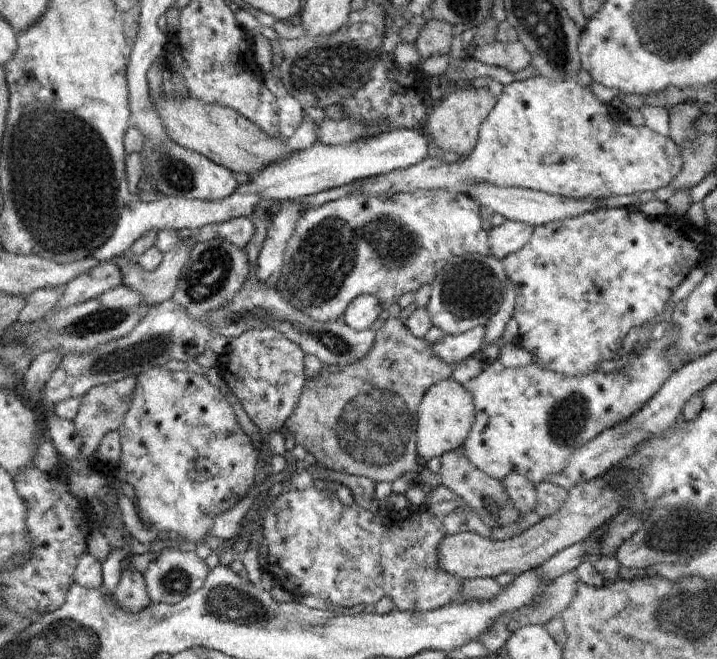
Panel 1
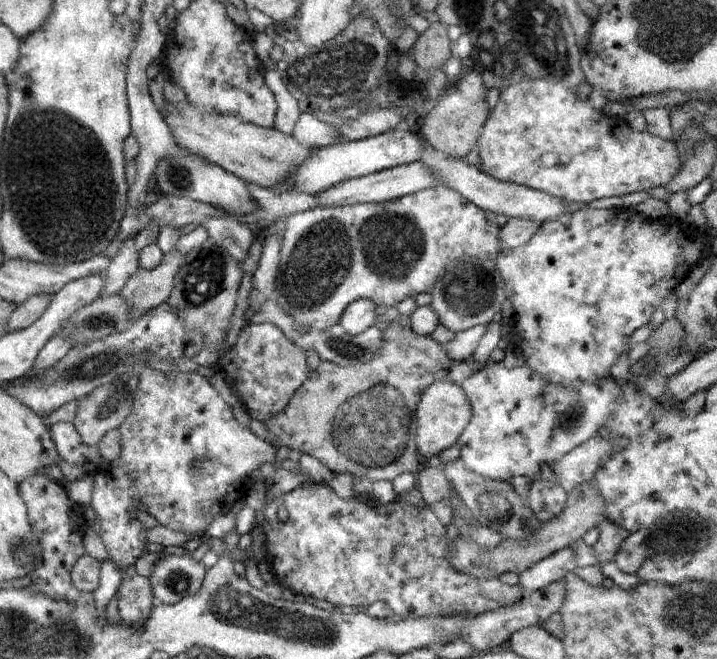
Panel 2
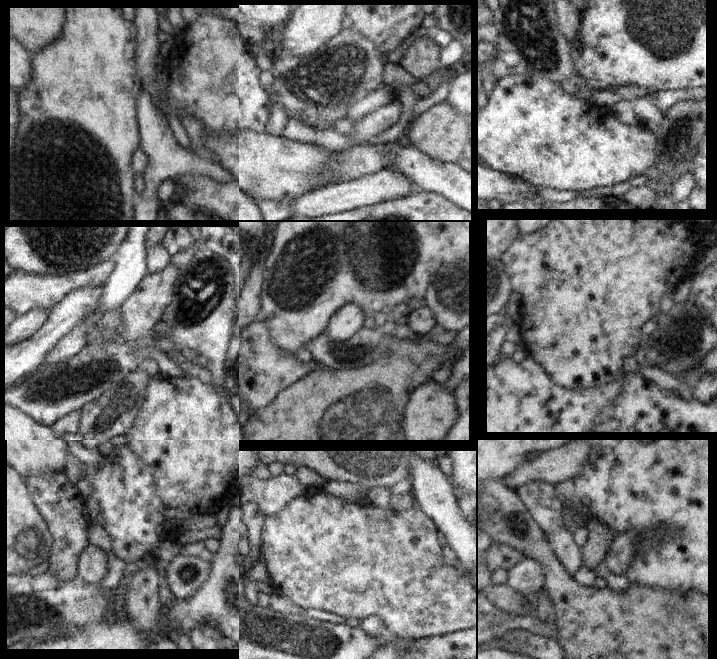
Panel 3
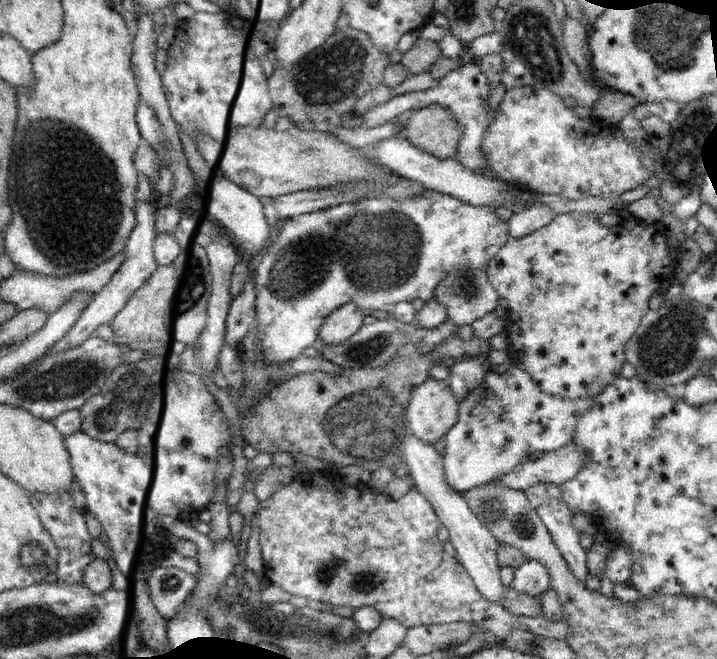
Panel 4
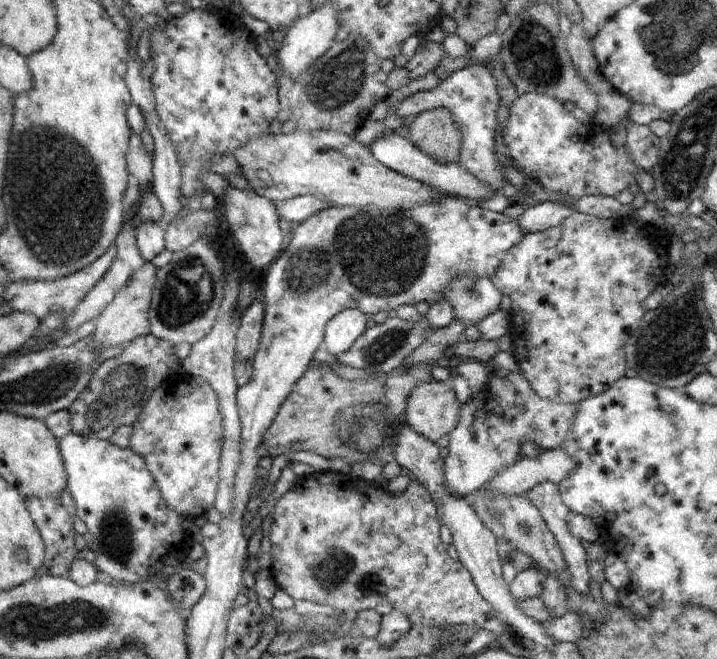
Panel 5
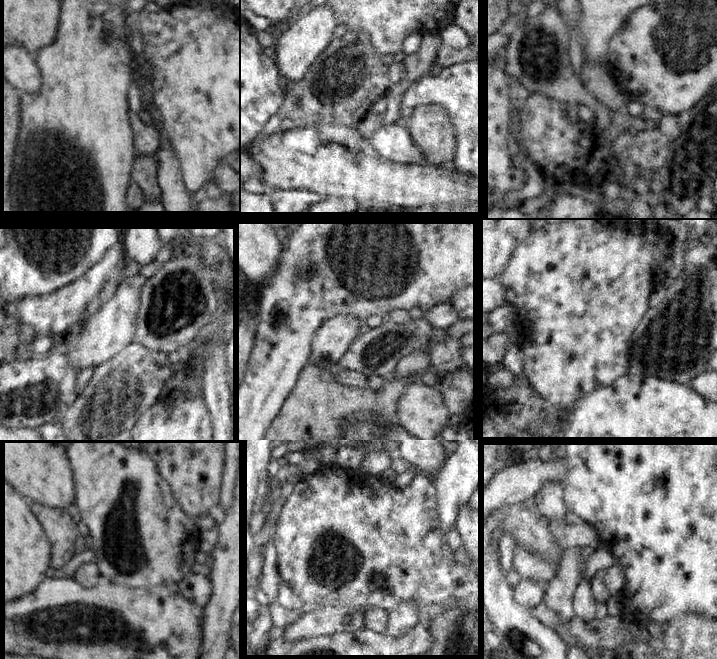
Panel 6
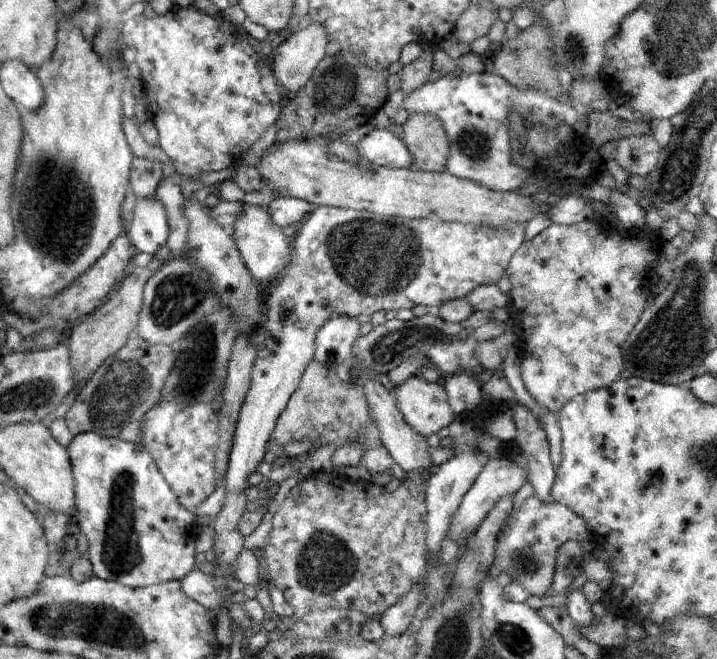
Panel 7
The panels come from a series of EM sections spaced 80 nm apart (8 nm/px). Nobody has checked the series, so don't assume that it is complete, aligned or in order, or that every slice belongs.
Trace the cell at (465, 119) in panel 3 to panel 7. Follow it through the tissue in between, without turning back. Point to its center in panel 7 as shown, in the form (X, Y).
(425, 135)

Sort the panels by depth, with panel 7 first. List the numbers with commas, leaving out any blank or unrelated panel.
7, 6, 5, 4, 3, 2, 1

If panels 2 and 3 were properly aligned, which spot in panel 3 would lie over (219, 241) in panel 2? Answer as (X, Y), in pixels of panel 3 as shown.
(224, 248)

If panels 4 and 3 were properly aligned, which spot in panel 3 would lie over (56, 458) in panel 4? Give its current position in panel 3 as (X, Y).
(55, 446)

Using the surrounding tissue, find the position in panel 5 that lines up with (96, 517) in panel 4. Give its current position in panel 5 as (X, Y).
(84, 515)

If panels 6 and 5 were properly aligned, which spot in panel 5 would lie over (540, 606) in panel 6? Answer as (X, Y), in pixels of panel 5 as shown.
(534, 601)

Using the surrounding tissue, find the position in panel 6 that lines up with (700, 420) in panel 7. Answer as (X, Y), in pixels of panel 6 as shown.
(704, 417)

